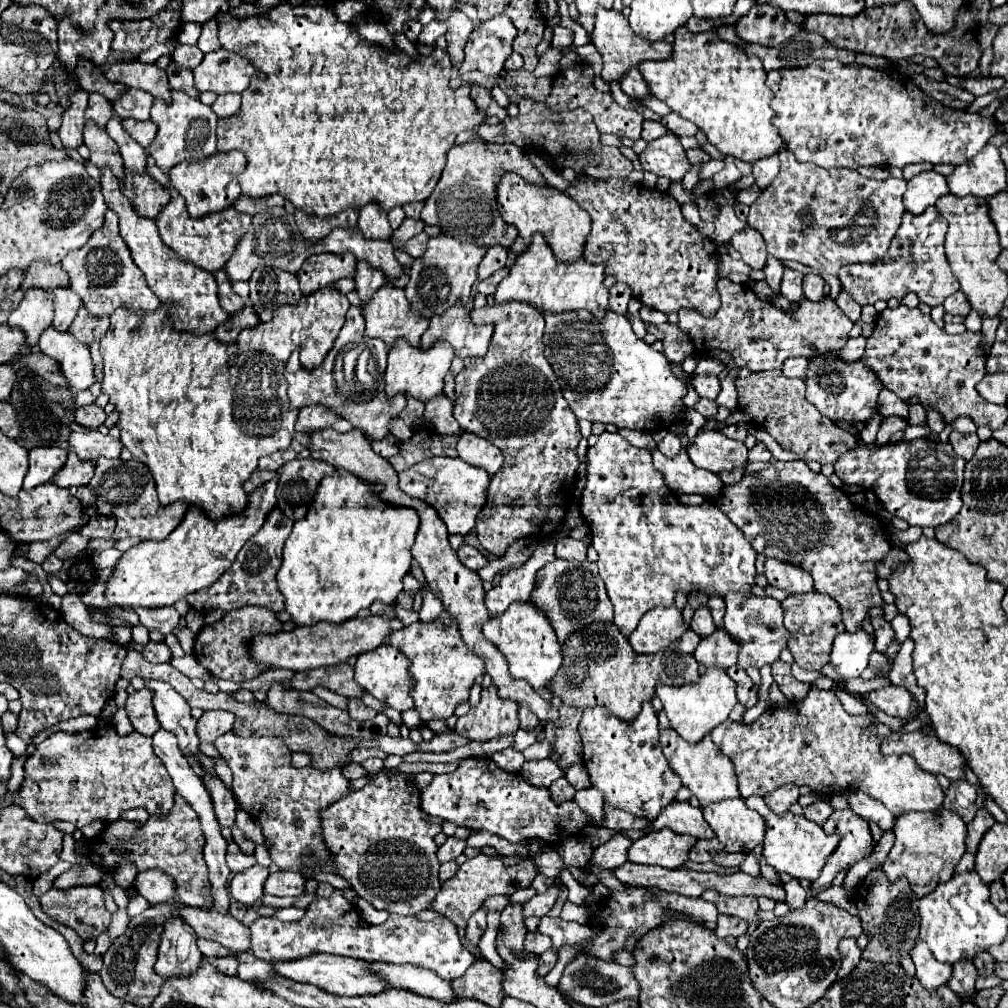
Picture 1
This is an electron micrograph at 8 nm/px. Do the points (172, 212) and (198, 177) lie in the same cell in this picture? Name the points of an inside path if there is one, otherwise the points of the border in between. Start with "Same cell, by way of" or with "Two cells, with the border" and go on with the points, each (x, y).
Two cells, with the border (173, 194), (179, 194), (184, 197), (188, 212), (194, 218), (204, 217), (209, 213), (221, 212), (223, 209), (233, 206)

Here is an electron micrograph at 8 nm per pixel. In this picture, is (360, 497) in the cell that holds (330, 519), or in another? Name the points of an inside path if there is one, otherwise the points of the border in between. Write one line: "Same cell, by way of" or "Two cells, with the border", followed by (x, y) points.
Same cell, by way of (333, 510), (341, 494)

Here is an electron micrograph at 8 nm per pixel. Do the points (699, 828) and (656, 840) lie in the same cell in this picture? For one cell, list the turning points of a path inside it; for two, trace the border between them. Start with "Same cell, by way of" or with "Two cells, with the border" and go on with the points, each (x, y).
Two cells, with the border (647, 832), (651, 832), (652, 830), (671, 829), (671, 831), (673, 833), (676, 833), (677, 835), (693, 836), (696, 837), (698, 840)

